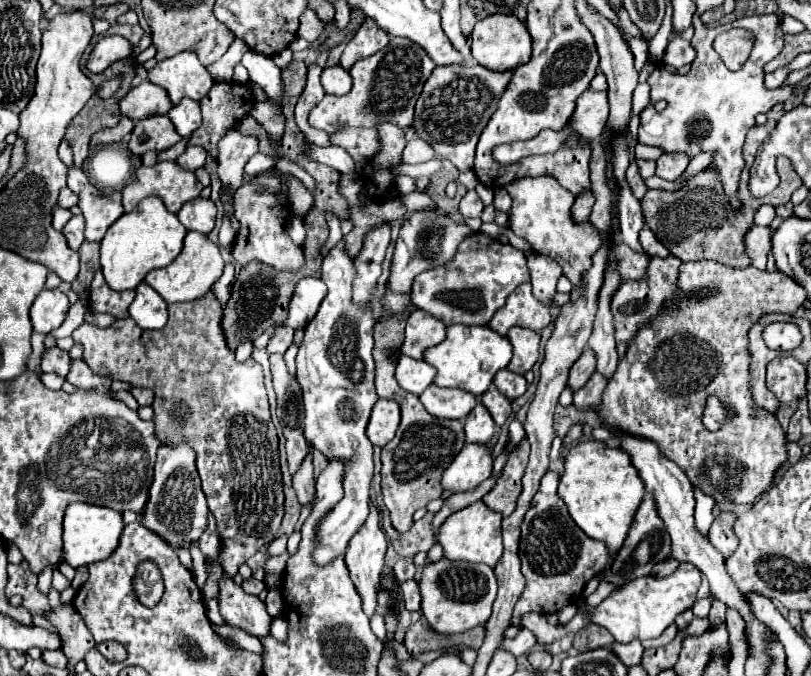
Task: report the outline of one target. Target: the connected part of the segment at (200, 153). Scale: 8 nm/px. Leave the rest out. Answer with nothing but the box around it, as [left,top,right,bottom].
[178,146,206,172]

